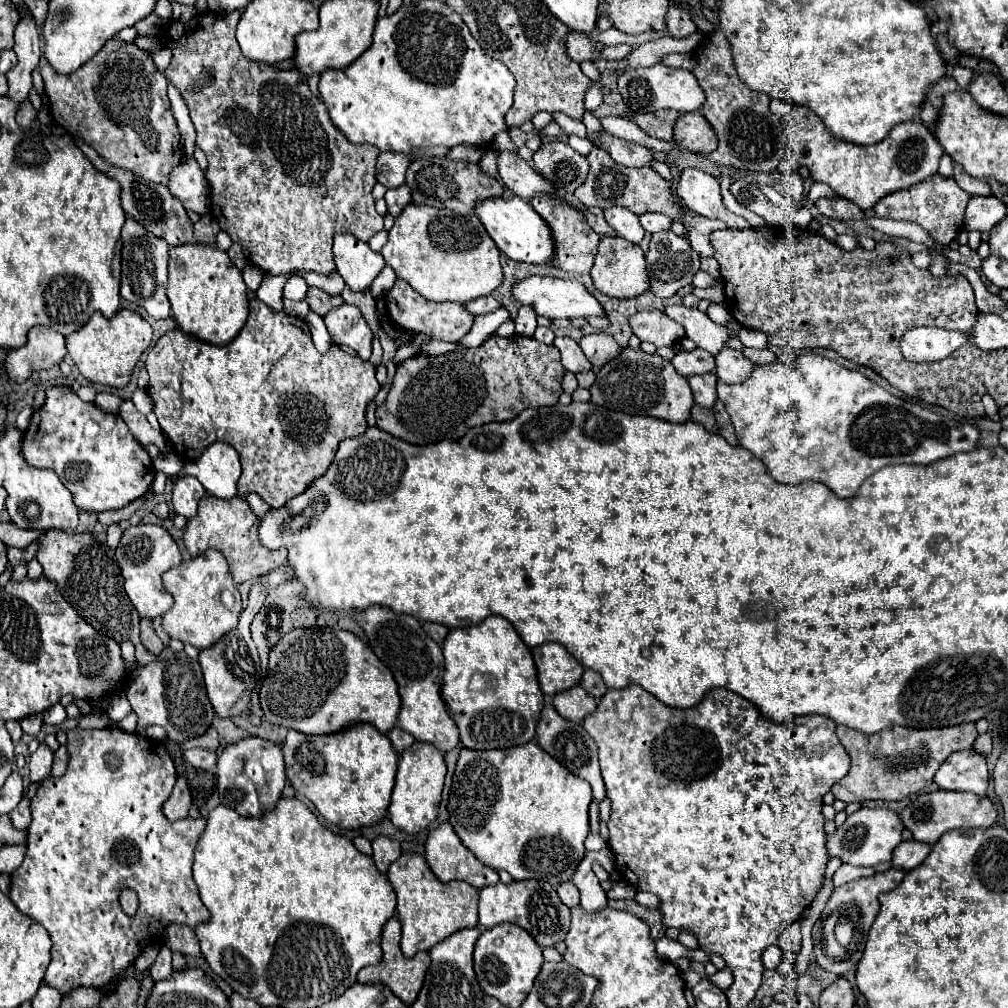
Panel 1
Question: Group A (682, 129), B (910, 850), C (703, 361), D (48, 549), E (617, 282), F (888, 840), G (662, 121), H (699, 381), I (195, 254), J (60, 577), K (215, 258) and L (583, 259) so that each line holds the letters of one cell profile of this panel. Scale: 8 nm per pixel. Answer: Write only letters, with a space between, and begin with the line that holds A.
A
B
C
D J
E
F
G
H
I K
L

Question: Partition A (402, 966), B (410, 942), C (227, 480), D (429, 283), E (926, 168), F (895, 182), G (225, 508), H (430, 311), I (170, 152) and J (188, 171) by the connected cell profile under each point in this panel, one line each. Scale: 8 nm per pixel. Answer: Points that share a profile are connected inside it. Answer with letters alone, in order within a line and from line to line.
A
B
C
D
E F
G
H
I
J

